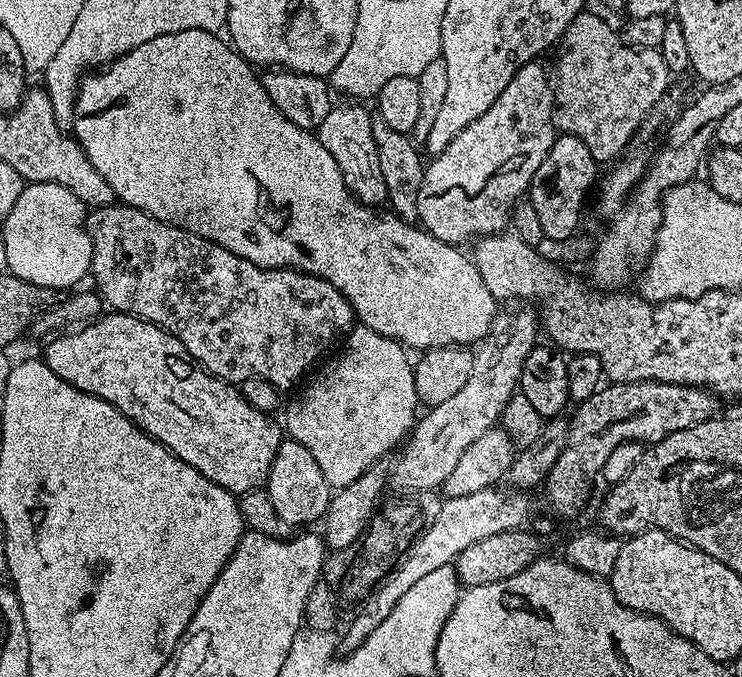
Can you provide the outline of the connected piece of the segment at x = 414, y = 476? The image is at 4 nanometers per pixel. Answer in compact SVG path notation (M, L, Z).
M528 306L513 308L516 308L513 312L497 311L496 317L492 320L491 330L475 349L474 370L470 370L470 378L466 381L466 386L462 386L462 390L458 390L458 394L454 394L454 398L450 398L446 402L438 402L438 406L427 409L417 419L410 437L399 449L400 457L395 457L390 477L393 489L395 487L405 488L408 491L405 493L408 494L428 492L431 488L439 489L446 482L446 478L450 478L458 458L462 458L462 453L469 448L470 442L474 442L479 436L486 434L486 430L497 427L501 423L510 398L517 395L520 387L522 366L526 366L526 354L530 354L530 350L538 342L538 336L536 336L536 328L538 332L537 313Z

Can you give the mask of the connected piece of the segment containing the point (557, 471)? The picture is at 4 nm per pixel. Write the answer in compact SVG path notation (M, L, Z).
M639 380L636 384L609 383L599 388L594 395L575 405L576 413L570 416L568 444L558 454L558 460L549 470L542 484L544 500L556 516L576 516L584 508L592 492L592 479L599 477L609 467L614 449L622 442L639 442L645 446L657 444L662 438L678 430L686 430L698 422L713 419L721 411L721 401L706 388L695 388L689 384L667 384L657 380Z

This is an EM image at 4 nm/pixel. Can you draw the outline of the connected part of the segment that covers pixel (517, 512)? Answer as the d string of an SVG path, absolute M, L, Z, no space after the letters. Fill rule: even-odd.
M487 488L478 490L478 494L466 494L462 498L447 498L443 501L444 505L436 512L436 517L431 517L430 523L425 527L424 533L414 542L414 546L406 553L404 559L386 579L381 582L372 597L365 600L360 612L352 620L352 625L348 628L342 644L345 649L351 650L358 647L359 644L398 606L398 601L409 592L426 574L432 573L439 568L449 567L466 550L466 546L474 546L474 542L482 542L482 538L491 538L494 534L511 532L519 529L520 524L528 516L528 500L523 491L505 490L500 492L496 488Z

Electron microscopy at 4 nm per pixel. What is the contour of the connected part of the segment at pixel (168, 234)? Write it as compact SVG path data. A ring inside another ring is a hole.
M113 202L105 208L91 209L86 216L86 227L92 239L90 276L91 279L96 279L94 288L100 293L103 303L109 309L126 312L129 316L140 316L143 320L149 320L152 324L157 324L170 334L174 334L184 343L186 350L199 367L219 380L228 381L229 384L239 386L246 378L266 378L266 382L274 382L274 386L278 386L281 390L288 390L288 387L331 346L332 339L336 335L339 337L353 327L354 313L350 302L334 286L330 286L330 282L294 268L260 268L254 262L250 262L246 258L238 258L238 254L234 254L198 234L188 232L185 228L179 228L173 224L155 220L153 216L147 216L141 208L132 208L128 204Z

